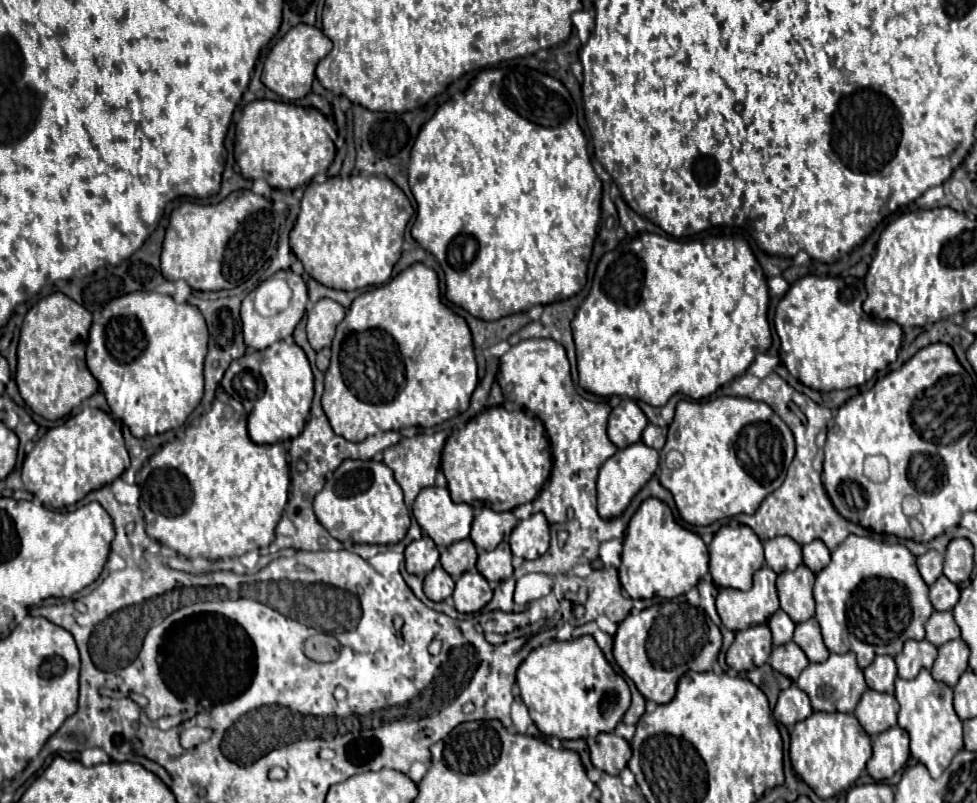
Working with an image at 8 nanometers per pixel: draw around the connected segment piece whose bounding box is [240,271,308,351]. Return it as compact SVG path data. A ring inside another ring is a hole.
M280 271L278 277L286 279L290 289L294 291L288 309L284 309L282 313L278 313L274 317L262 317L254 309L254 293L246 295L242 301L240 317L242 317L246 347L260 351L260 349L266 349L268 345L272 345L276 341L290 337L294 333L296 325L300 323L304 311L306 311L308 289L306 289L304 279L292 271Z

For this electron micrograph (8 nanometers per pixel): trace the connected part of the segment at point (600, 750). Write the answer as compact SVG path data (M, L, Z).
M600 733L596 739L588 739L592 765L608 775L618 775L632 755L626 739L614 733Z

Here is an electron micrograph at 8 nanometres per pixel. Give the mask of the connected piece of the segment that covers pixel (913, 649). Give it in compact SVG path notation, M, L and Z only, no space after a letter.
M906 641L904 651L894 657L898 667L898 677L914 679L920 669L932 669L936 659L936 647L930 641Z

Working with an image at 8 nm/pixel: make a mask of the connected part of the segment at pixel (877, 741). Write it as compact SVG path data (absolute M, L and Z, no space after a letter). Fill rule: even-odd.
M892 727L872 737L872 757L866 763L866 769L872 779L884 781L900 771L906 765L908 757L908 733L900 727Z

